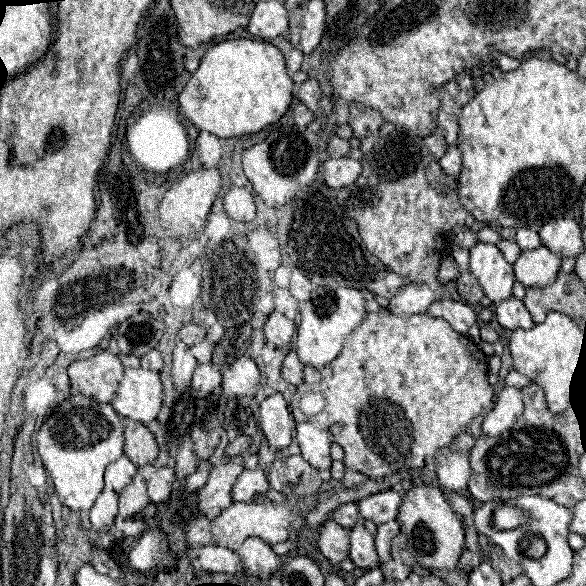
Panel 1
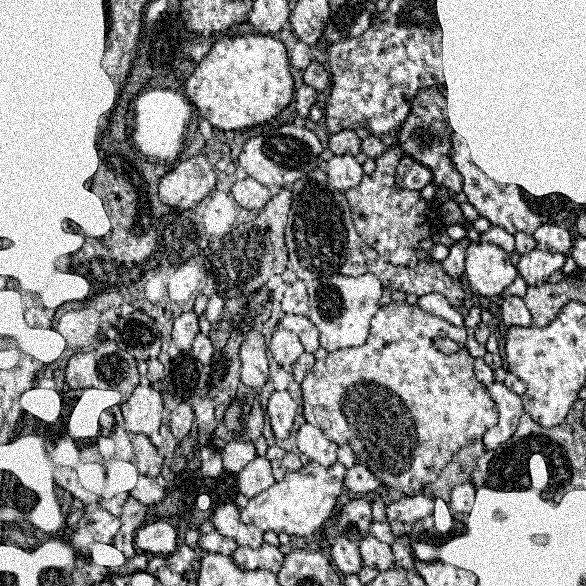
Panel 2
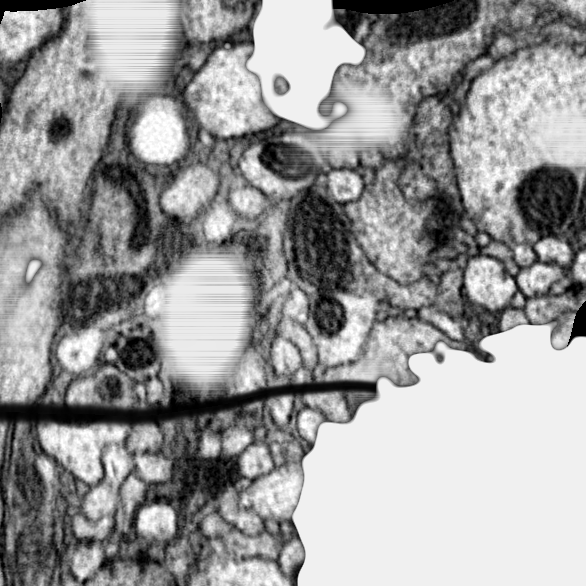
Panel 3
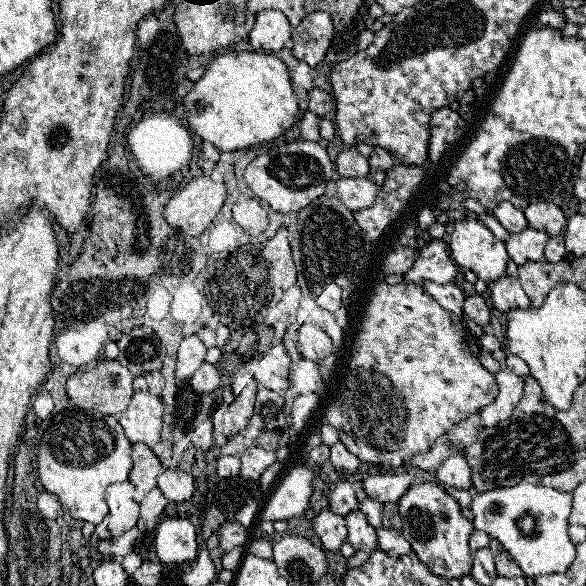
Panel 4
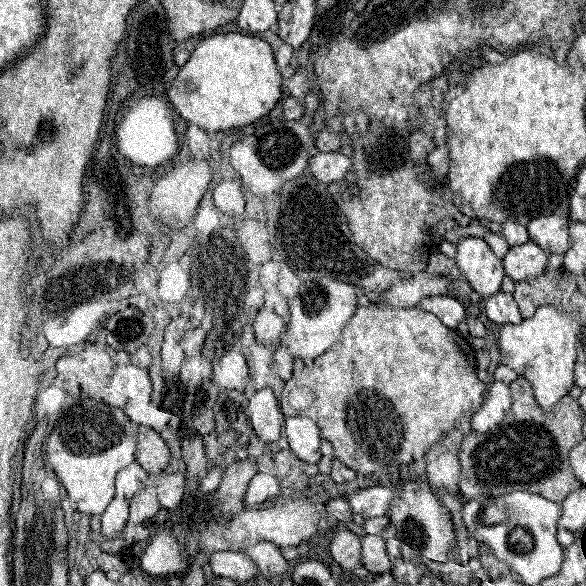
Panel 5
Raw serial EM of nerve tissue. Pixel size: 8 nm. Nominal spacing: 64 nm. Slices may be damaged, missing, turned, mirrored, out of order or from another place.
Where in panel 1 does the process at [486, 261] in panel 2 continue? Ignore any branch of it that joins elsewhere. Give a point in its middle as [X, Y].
[496, 276]

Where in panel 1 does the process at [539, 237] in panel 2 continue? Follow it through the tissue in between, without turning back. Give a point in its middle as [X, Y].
[564, 236]

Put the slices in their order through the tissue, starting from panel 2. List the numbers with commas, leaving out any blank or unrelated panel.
2, 3, 4, 5, 1

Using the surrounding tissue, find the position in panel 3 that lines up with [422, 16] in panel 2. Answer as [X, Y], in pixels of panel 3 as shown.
[422, 24]

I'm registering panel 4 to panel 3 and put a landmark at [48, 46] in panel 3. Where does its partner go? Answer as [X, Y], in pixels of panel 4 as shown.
[44, 51]

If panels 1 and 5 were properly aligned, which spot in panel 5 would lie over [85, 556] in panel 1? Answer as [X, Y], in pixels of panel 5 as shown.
[96, 561]

